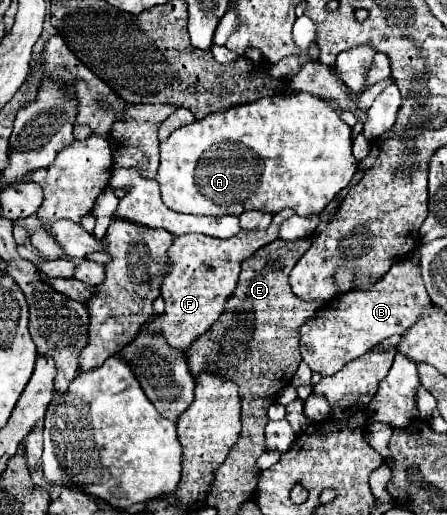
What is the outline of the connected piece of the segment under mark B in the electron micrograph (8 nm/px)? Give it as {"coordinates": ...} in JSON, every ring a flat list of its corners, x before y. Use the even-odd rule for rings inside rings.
{"coordinates":[[410,260,396,262,378,284,364,292,350,290,324,302,316,314,298,328,302,358,312,372,332,376,350,360,372,350,378,342,408,330,418,320,418,314,426,310,426,306,430,306,430,298,424,288,420,264]]}

